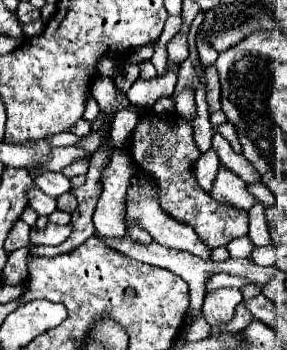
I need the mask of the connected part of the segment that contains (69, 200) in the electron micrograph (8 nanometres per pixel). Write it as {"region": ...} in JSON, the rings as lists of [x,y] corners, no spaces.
{"region":[[[66,192],[57,198],[57,208],[73,213],[78,207],[76,198],[70,192]]]}

